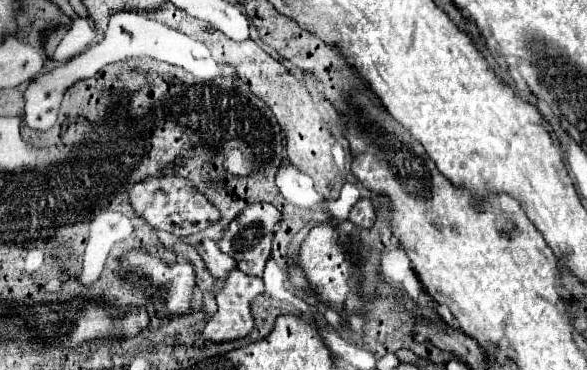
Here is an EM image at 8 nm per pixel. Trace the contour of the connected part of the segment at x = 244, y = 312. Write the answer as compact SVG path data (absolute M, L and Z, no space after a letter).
M235 269L223 291L217 295L219 311L207 323L203 337L213 343L245 337L254 327L251 300L255 295L261 295L263 289L263 279L249 277Z

